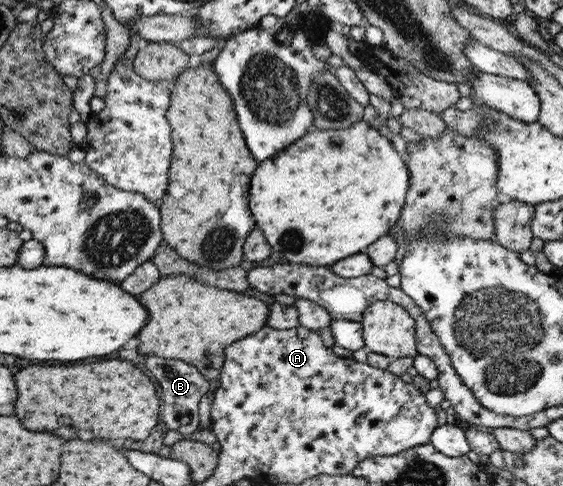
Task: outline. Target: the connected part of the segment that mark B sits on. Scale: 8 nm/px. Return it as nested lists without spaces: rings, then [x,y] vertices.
[[[148,356],[144,358],[144,368],[152,374],[152,378],[156,380],[158,388],[160,388],[160,414],[162,414],[162,422],[167,426],[168,430],[172,430],[180,435],[189,436],[198,428],[198,402],[202,398],[202,394],[208,392],[208,382],[205,378],[189,363],[181,360],[170,360],[170,358],[156,358],[156,356]]]

